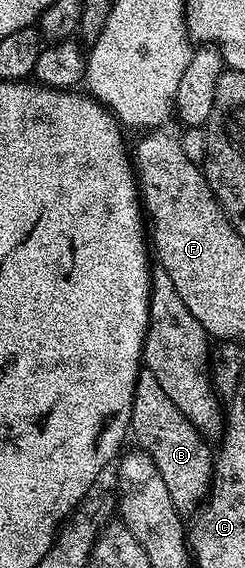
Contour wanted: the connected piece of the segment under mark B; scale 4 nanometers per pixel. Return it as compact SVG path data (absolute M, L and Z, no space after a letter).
M140 373L131 405L129 434L133 442L135 438L134 445L144 450L153 464L157 464L157 472L161 472L161 480L165 480L165 488L169 488L169 496L180 515L194 515L211 488L211 476L215 473L213 450L207 447L208 439L196 430L194 424L181 412L181 408L169 400L157 376Z

